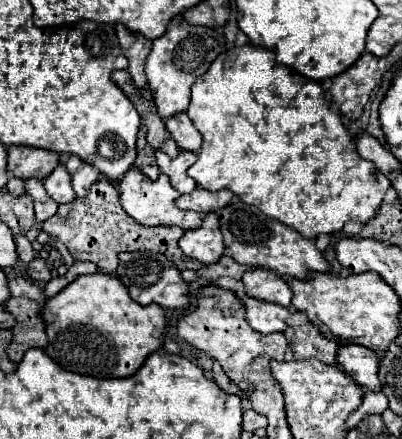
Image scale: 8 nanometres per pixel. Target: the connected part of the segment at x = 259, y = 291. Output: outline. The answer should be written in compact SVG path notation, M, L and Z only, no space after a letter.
M253 268L243 274L245 292L265 302L291 306L291 290L287 282L267 268Z

